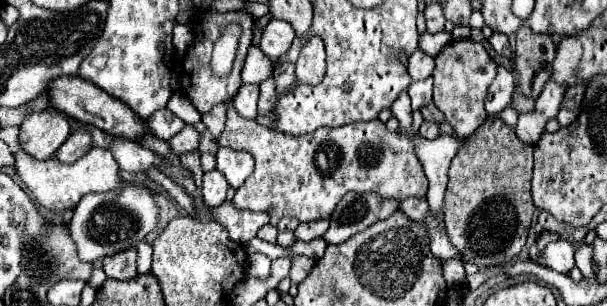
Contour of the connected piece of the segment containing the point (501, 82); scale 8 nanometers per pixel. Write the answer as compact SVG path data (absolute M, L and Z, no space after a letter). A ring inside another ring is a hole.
M498 65L498 73L484 99L484 107L486 107L488 115L494 115L494 113L502 111L506 105L510 105L512 93L514 93L514 75L506 67Z

